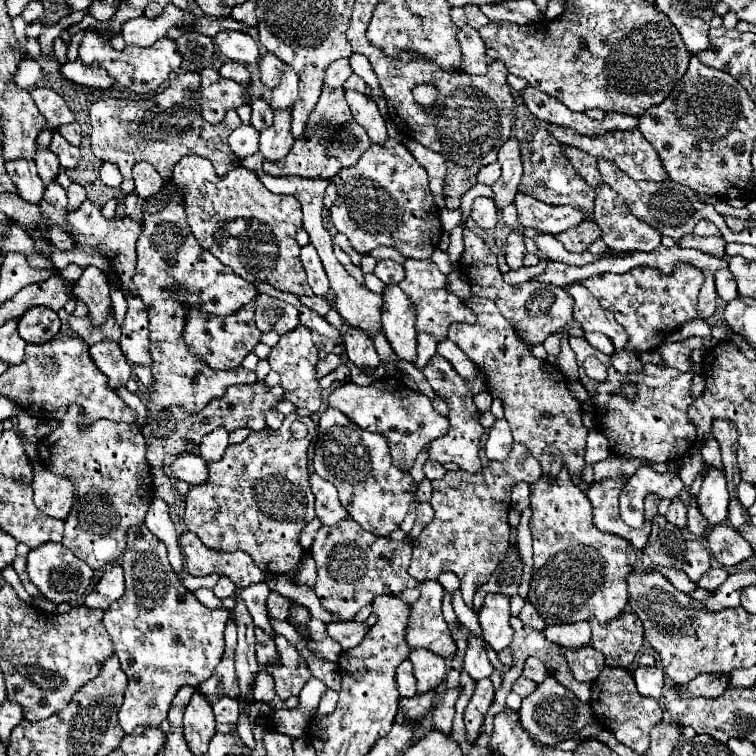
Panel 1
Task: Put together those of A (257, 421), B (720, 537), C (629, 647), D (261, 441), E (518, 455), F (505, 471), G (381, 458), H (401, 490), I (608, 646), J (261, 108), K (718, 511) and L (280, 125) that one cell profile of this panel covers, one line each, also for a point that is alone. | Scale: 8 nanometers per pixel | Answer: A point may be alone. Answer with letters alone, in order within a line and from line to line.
A
B
C I
D
E F
G H
J
K
L

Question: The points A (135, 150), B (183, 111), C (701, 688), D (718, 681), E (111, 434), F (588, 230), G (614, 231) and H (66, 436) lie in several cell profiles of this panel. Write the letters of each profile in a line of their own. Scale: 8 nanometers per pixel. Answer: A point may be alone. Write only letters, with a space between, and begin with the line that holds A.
A B
C D
E H
F
G

